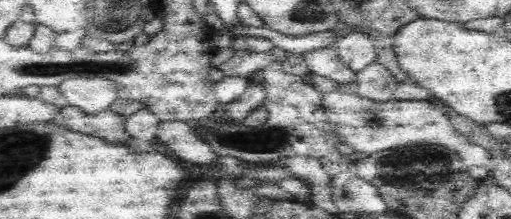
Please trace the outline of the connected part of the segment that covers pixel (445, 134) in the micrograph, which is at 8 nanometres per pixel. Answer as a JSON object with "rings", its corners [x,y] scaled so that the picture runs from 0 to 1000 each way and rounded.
{"rings":[[[659,402],[648,416],[626,416],[626,438],[630,438],[630,489],[638,502],[634,521],[642,530],[650,594],[661,612],[665,653],[677,653],[695,694],[728,708],[748,685],[787,676],[806,658],[849,658],[896,694],[900,726],[916,763],[947,753],[957,785],[965,767],[961,699],[920,644],[908,612],[892,598],[885,580],[881,539],[869,516],[873,498],[865,475],[845,470],[840,457],[728,461],[705,443],[699,425],[669,425]]]}

